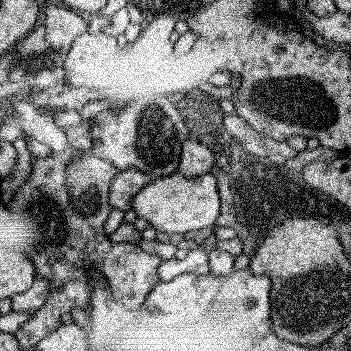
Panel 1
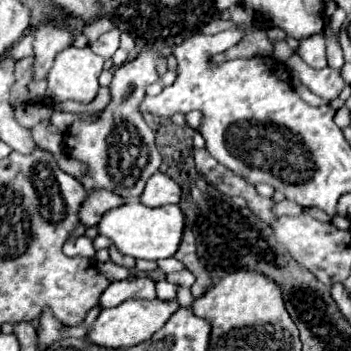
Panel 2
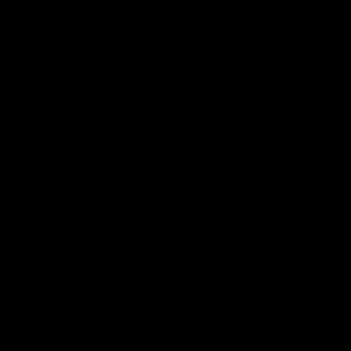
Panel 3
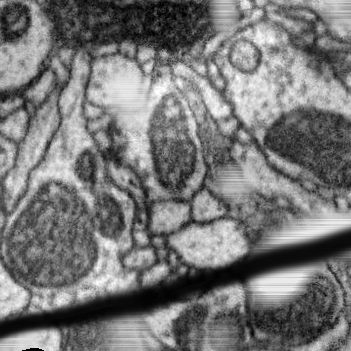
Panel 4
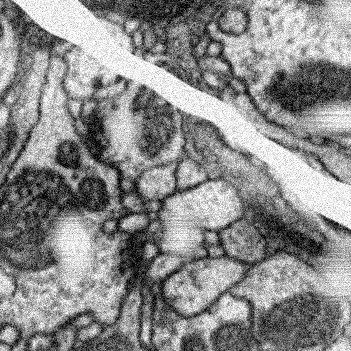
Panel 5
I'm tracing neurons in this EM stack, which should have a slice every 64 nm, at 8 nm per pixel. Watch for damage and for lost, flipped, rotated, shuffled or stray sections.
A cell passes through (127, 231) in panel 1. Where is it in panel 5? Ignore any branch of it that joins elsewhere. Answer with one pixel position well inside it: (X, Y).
(133, 223)

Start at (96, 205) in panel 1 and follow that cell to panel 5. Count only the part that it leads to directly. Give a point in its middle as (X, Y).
(44, 227)

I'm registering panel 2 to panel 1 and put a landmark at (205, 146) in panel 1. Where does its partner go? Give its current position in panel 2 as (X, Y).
(173, 178)

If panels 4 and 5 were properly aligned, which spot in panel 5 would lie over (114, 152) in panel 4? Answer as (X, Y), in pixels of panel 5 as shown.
(93, 140)

